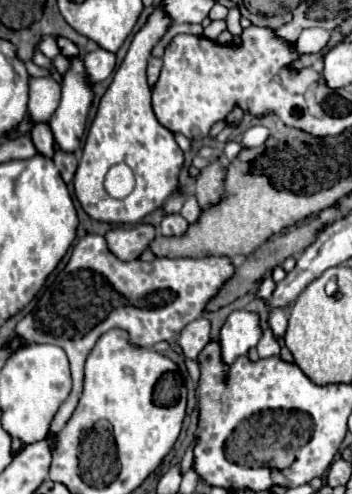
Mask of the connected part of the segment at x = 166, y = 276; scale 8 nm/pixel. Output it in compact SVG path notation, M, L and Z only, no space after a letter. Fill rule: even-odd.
M84 235L78 239L68 265L38 299L34 311L16 325L16 333L28 343L52 343L62 347L72 367L74 387L58 409L50 433L58 435L72 417L82 395L84 361L100 335L114 327L126 329L130 341L146 349L152 349L160 341L172 341L190 321L202 317L202 305L214 297L214 289L218 289L230 273L234 273L234 265L226 257L120 261L108 251L102 235Z

